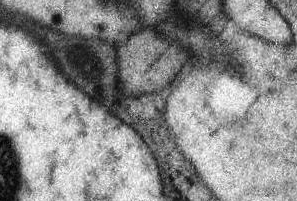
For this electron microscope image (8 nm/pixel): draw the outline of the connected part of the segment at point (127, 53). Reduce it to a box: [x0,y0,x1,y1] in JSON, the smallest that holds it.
[116,30,188,96]

